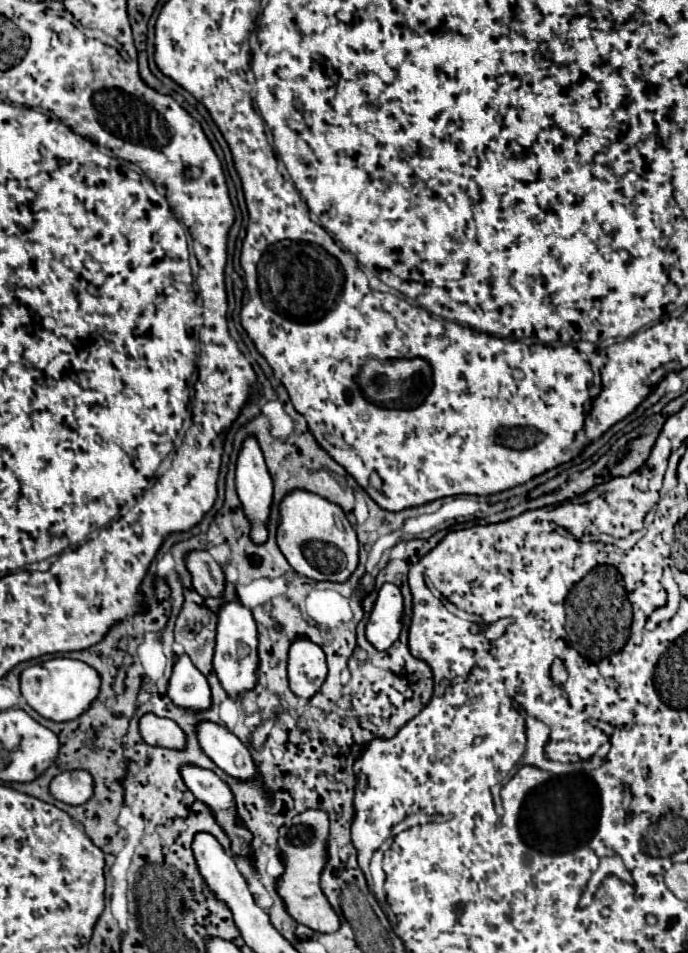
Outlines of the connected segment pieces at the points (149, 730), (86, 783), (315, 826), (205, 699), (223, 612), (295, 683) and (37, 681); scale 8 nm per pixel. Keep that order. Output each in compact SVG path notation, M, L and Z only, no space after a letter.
M144 714L140 718L140 734L146 744L184 750L186 748L186 734L182 728L168 718L160 718L154 714Z
M88 770L62 772L50 782L50 792L56 800L62 800L64 804L70 806L78 806L92 798L94 778Z
M306 810L292 820L292 826L282 826L278 838L286 864L286 872L280 878L278 894L286 902L286 910L296 922L324 934L336 932L340 928L340 918L320 888L320 874L328 862L328 836L330 836L328 814L324 810Z
M186 654L176 658L174 672L168 682L168 694L178 708L192 712L206 712L212 706L212 694L206 676Z
M228 602L218 612L218 630L216 630L216 654L214 654L214 670L220 678L220 684L228 692L232 700L240 694L254 690L256 672L258 672L258 632L252 612L240 602Z
M304 638L296 640L290 646L288 678L290 678L290 690L298 698L310 700L324 684L326 674L328 674L326 656L320 646Z
M52 658L42 664L26 668L20 676L20 688L26 702L44 718L54 722L68 722L82 716L100 692L100 674L80 660Z

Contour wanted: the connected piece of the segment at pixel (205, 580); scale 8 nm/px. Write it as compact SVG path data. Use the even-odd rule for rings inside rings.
M190 552L186 556L186 564L192 572L192 584L200 596L220 598L224 594L226 578L222 566L210 556L210 552Z

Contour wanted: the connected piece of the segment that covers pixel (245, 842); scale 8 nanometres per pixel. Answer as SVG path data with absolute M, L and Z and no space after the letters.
M184 766L182 778L192 794L210 808L214 820L230 838L232 856L250 858L252 832L240 820L232 790L226 786L226 782L222 782L214 772L198 766Z

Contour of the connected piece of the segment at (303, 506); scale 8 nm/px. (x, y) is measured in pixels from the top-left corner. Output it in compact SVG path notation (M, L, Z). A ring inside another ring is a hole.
M294 490L282 500L280 514L278 546L298 574L330 582L346 582L352 576L358 566L358 538L338 504L306 490Z

